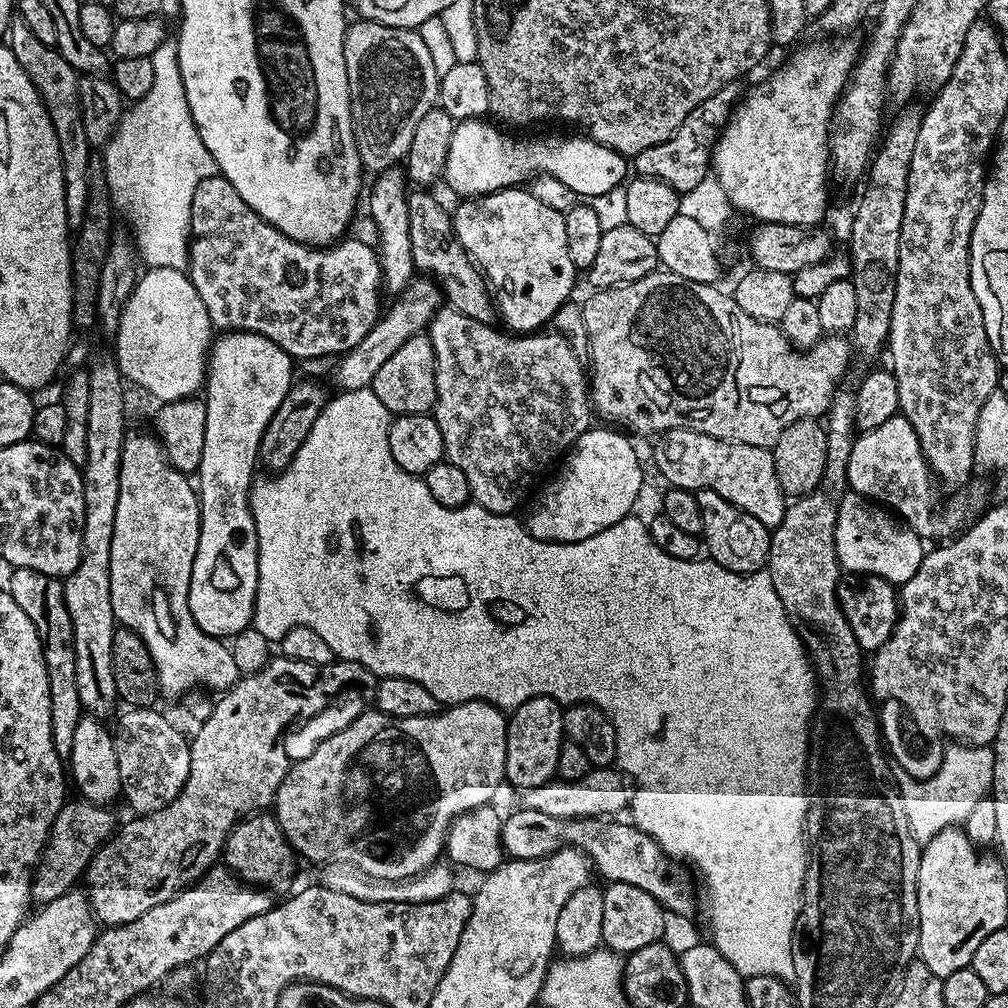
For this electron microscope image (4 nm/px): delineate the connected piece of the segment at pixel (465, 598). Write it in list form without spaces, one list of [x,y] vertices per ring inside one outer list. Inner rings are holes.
[[[367,387],[352,391],[341,391],[338,395],[340,396],[333,395],[327,406],[322,410],[322,414],[318,414],[306,442],[302,442],[298,454],[294,454],[288,468],[268,478],[272,480],[264,480],[261,484],[259,481],[252,485],[251,506],[254,522],[257,524],[258,550],[254,627],[268,641],[278,642],[286,633],[294,630],[294,626],[310,626],[310,630],[316,631],[329,644],[335,659],[358,662],[362,666],[366,666],[366,670],[370,670],[377,678],[386,676],[410,678],[414,682],[418,682],[418,686],[426,686],[426,690],[430,690],[430,694],[434,694],[434,698],[442,706],[465,704],[468,700],[485,700],[486,703],[493,704],[495,708],[511,710],[522,706],[522,702],[539,696],[554,698],[562,706],[570,704],[593,704],[598,706],[608,715],[616,731],[616,737],[618,738],[616,764],[619,771],[630,780],[632,776],[633,781],[631,780],[631,783],[634,788],[634,783],[636,783],[637,792],[635,788],[630,796],[631,823],[635,824],[638,830],[645,832],[654,842],[658,842],[658,846],[662,846],[665,854],[672,857],[673,860],[687,862],[693,869],[696,867],[700,871],[701,878],[704,879],[704,888],[708,891],[708,924],[712,927],[711,943],[716,945],[717,950],[745,978],[766,974],[767,976],[777,976],[779,980],[785,982],[795,981],[792,941],[796,932],[796,919],[800,917],[800,897],[804,895],[804,879],[808,869],[808,842],[806,839],[806,825],[808,823],[808,738],[812,727],[812,718],[816,714],[818,703],[818,677],[814,671],[812,661],[808,658],[808,652],[804,649],[804,645],[801,644],[800,638],[796,634],[796,628],[790,622],[790,618],[782,606],[782,598],[778,598],[778,590],[774,590],[774,582],[770,582],[770,574],[767,570],[745,573],[731,572],[722,566],[718,566],[710,558],[697,558],[695,560],[670,558],[670,554],[666,554],[666,550],[661,550],[652,541],[648,533],[647,523],[643,519],[640,521],[636,514],[630,514],[626,518],[614,522],[614,526],[610,526],[590,538],[582,538],[578,542],[559,544],[558,542],[534,538],[529,534],[527,527],[521,521],[519,524],[515,520],[517,517],[512,514],[499,516],[475,502],[463,504],[460,508],[442,506],[442,502],[437,502],[434,499],[434,494],[430,494],[430,490],[426,490],[421,477],[410,475],[406,470],[402,470],[402,466],[398,466],[398,462],[394,462],[394,454],[390,454],[390,426],[394,416],[393,413],[386,410],[386,406],[382,406],[382,402],[378,402],[378,394],[374,394],[371,387]]]

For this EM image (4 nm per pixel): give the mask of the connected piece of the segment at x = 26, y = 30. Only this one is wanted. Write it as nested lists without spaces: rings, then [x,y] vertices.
[[[19,18],[13,19],[6,35],[8,49],[18,58],[18,66],[30,78],[34,90],[38,90],[42,106],[54,126],[54,134],[58,138],[58,154],[62,158],[62,182],[66,190],[66,214],[68,215],[69,229],[76,230],[82,224],[82,218],[86,211],[86,173],[89,161],[94,155],[92,143],[86,138],[86,126],[82,126],[82,106],[78,102],[78,90],[80,89],[80,76],[62,58],[62,54],[55,46],[41,42],[30,26]]]

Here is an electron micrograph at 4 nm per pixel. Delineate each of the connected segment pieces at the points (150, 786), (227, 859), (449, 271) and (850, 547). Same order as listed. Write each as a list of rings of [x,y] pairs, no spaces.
[[[129,707],[120,720],[120,729],[114,732],[120,791],[136,814],[162,810],[179,794],[190,774],[189,737],[184,737],[162,713],[156,711],[155,707]]]
[[[268,810],[257,811],[237,822],[226,838],[222,853],[223,867],[229,868],[245,884],[265,890],[276,890],[279,884],[291,878],[292,859],[292,845],[284,837],[282,826],[276,821],[275,815]]]
[[[412,190],[408,193],[412,261],[421,273],[430,274],[431,279],[438,282],[443,299],[451,307],[466,314],[466,318],[474,318],[483,324],[492,324],[494,301],[488,281],[485,280],[483,272],[476,267],[475,262],[464,253],[464,247],[452,233],[452,217],[449,209],[447,207],[444,209],[428,192],[431,191]]]
[[[851,490],[845,492],[842,506],[838,506],[836,523],[836,553],[844,572],[881,576],[892,584],[902,586],[918,574],[925,551],[925,541],[889,509]]]

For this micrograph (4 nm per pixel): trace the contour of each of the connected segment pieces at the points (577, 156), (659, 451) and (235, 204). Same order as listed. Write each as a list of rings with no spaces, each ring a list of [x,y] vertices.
[[[484,118],[459,121],[450,138],[442,180],[457,192],[457,197],[499,192],[502,188],[523,185],[527,178],[545,172],[558,178],[558,182],[565,184],[577,197],[591,198],[621,187],[629,175],[630,164],[624,155],[583,134],[540,136],[536,141],[515,140],[512,136],[503,136],[495,123],[487,124],[486,121]]]
[[[675,428],[663,433],[657,440],[660,441],[652,452],[652,460],[671,487],[685,488],[694,493],[704,488],[714,490],[714,494],[722,494],[726,502],[746,510],[746,514],[754,514],[754,518],[758,518],[758,522],[769,530],[782,522],[786,495],[779,485],[769,449],[719,440],[689,428]]]
[[[222,175],[198,182],[188,230],[186,271],[217,329],[262,334],[282,346],[288,356],[300,361],[348,352],[362,342],[380,319],[382,285],[380,258],[375,247],[353,238],[341,238],[327,246],[304,244],[290,238],[250,210],[250,206],[242,202],[242,194]]]

